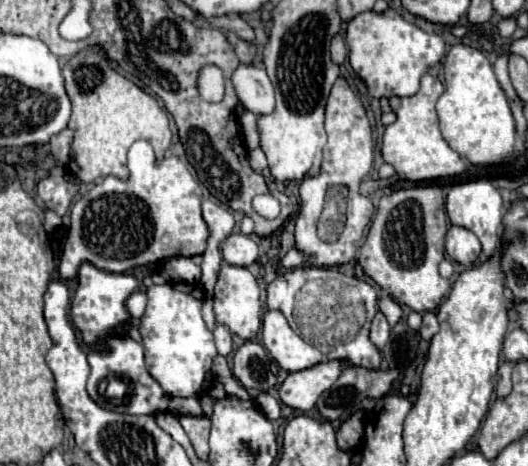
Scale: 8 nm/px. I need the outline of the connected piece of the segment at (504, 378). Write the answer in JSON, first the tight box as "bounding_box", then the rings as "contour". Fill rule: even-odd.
{"bounding_box":[495,363,511,397],"contour":[[[501,363],[497,371],[497,385],[495,385],[497,397],[505,397],[511,393],[511,363]]]}

